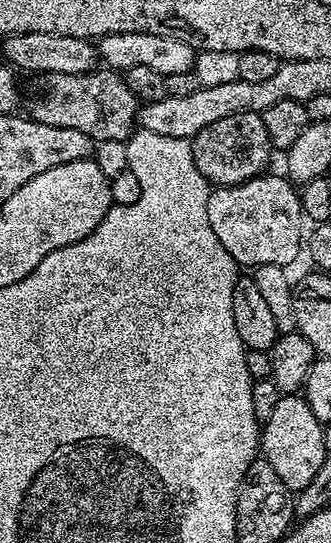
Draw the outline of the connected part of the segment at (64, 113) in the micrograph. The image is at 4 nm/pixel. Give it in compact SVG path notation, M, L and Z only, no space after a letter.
M96 70L85 74L53 74L46 73L42 77L43 96L39 96L31 104L30 119L45 126L68 127L69 122L75 126L86 126L88 129L100 128L103 134L130 133L136 127L141 101L129 90L126 79L114 70Z

